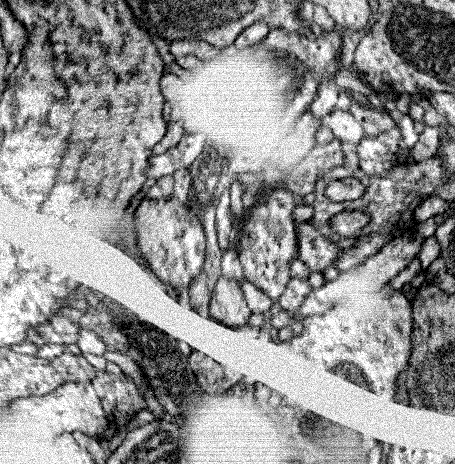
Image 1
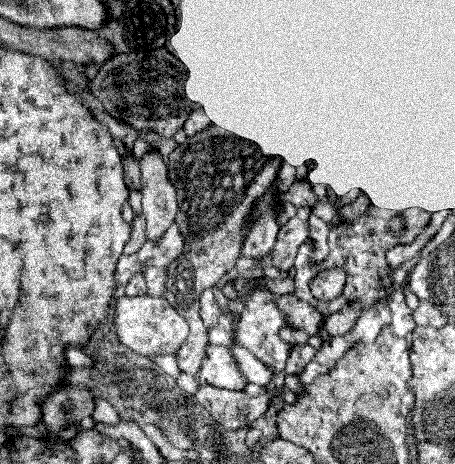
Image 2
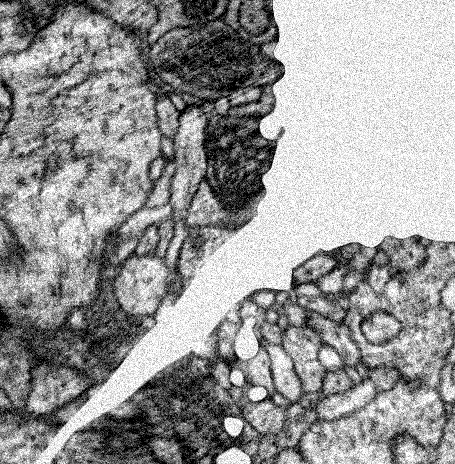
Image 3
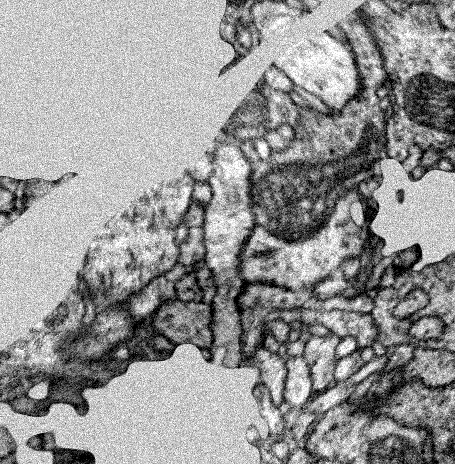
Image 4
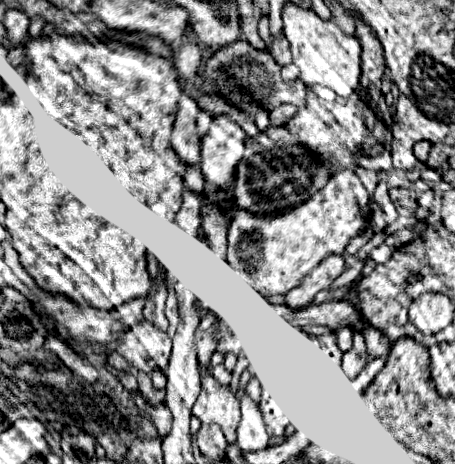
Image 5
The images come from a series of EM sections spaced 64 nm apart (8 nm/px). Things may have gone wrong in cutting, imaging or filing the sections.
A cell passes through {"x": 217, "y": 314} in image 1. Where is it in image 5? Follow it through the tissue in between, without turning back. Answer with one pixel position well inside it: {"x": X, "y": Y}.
{"x": 214, "y": 405}

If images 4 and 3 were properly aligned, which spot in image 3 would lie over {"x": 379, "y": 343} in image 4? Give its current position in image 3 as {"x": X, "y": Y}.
{"x": 357, "y": 360}

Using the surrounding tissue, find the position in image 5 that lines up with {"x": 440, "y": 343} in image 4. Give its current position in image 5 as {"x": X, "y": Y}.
{"x": 447, "y": 333}

